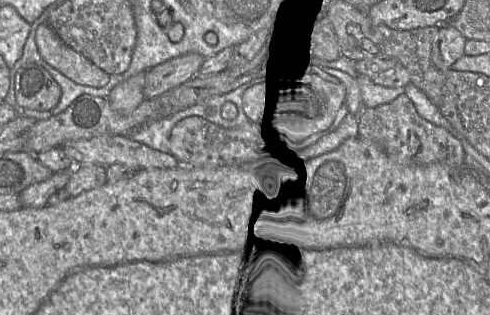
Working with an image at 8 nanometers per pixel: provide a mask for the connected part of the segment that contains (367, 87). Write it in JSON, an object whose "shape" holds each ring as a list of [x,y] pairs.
{"shape":[[[320,67],[320,70],[329,77],[338,79],[345,87],[345,104],[348,113],[355,114],[360,108],[375,108],[395,100],[404,93],[404,88],[387,88],[374,84],[368,77],[357,75],[357,78],[349,76],[347,73]]]}

